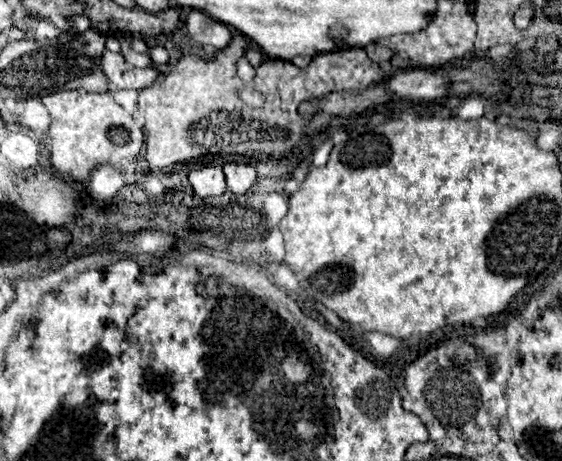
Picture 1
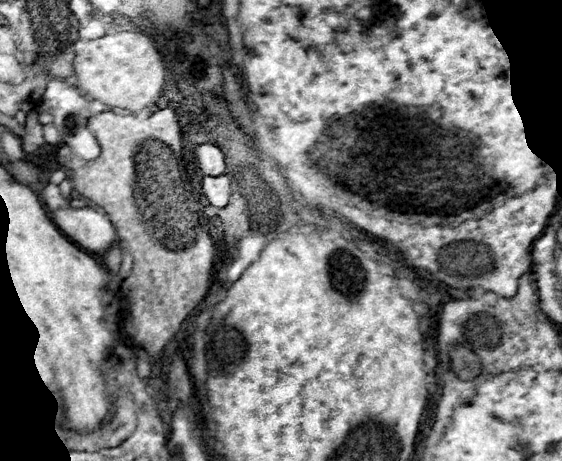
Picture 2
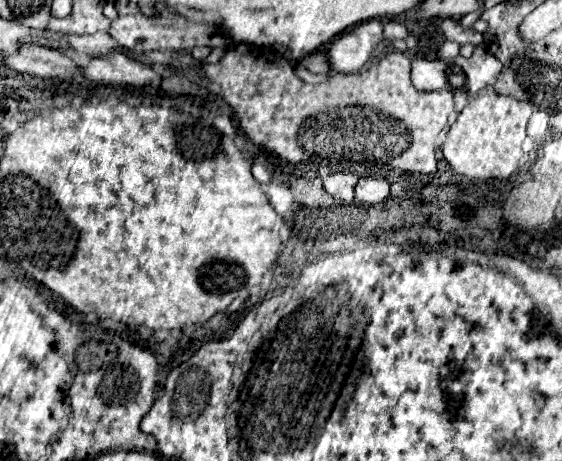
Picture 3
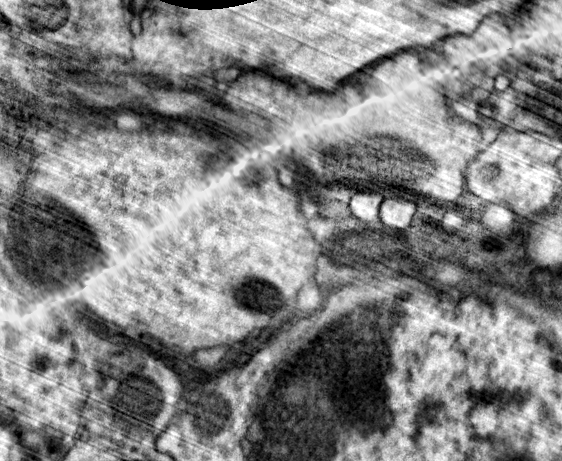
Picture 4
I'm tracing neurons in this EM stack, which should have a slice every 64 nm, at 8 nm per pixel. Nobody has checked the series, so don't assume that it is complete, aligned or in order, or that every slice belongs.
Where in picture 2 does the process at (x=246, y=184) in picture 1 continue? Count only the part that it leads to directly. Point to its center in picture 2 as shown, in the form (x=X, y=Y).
(x=218, y=188)

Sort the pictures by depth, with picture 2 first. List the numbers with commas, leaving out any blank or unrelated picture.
2, 3, 4, 1

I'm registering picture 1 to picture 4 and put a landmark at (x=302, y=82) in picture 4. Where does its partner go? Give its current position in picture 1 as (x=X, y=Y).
(x=301, y=53)

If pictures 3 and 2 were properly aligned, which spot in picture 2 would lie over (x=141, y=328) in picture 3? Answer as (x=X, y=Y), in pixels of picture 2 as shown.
(x=422, y=327)

